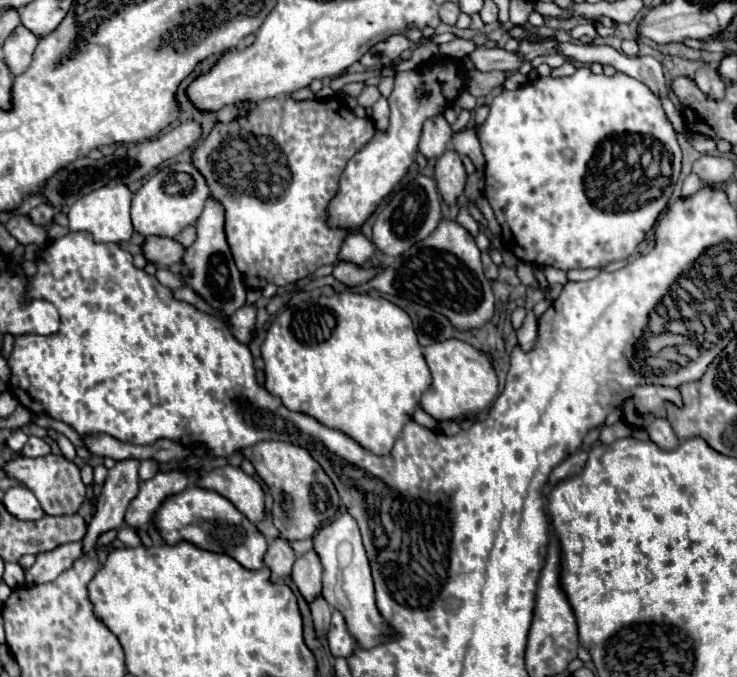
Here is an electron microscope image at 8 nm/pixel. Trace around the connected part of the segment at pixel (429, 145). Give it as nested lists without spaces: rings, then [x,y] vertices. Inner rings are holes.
[[[442,116],[430,118],[424,122],[418,150],[424,158],[440,158],[448,148],[450,138],[452,138],[450,124]]]

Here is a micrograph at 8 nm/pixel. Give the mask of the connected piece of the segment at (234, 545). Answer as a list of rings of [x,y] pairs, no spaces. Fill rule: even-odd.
[[[190,484],[182,492],[170,494],[154,512],[152,520],[154,528],[160,532],[166,544],[190,542],[208,552],[228,554],[248,570],[260,570],[264,566],[264,554],[268,548],[266,538],[242,512],[236,510],[236,506],[228,498],[220,496],[214,490]]]

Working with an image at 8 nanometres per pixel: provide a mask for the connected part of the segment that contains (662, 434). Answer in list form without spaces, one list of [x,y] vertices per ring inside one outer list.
[[[656,418],[646,430],[648,430],[648,434],[650,434],[650,440],[656,442],[660,448],[670,450],[670,448],[676,448],[678,442],[680,442],[678,436],[674,434],[670,422],[668,422],[666,418]]]

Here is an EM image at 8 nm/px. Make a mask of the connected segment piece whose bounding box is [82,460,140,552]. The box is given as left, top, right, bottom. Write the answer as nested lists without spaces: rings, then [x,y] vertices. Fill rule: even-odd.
[[[120,460],[112,470],[108,470],[102,494],[98,498],[98,510],[88,524],[86,540],[82,540],[86,552],[94,550],[96,538],[102,532],[122,526],[126,508],[138,494],[138,464],[138,460]]]

